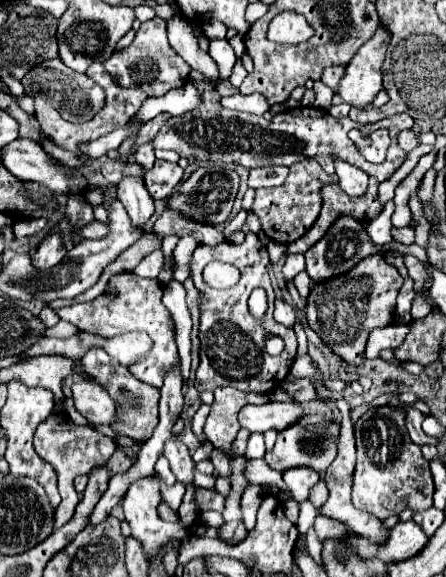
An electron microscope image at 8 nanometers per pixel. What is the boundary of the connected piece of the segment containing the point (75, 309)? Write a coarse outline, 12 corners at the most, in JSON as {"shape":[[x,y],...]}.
{"shape":[[132,272],[110,278],[114,298],[58,316],[111,338],[144,330],[152,350],[130,372],[160,388],[180,364],[162,284]]}

